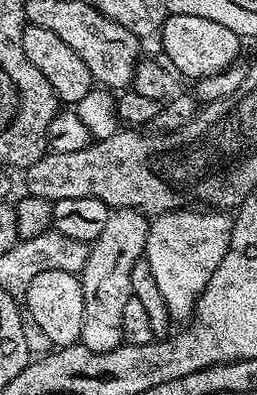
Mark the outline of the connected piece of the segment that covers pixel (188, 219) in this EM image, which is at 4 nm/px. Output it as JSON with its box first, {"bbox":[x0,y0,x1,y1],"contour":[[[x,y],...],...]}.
{"bbox":[144,208,234,320],"contour":[[[202,208],[173,210],[151,221],[144,257],[152,264],[152,276],[164,295],[164,304],[168,304],[171,319],[186,320],[193,315],[198,297],[228,252],[233,227],[234,219],[229,213],[207,212]]]}

